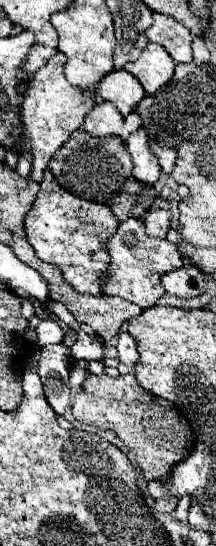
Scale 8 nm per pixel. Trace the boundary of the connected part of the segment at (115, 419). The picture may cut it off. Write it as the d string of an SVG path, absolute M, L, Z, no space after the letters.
M90 374L82 386L82 394L78 394L74 400L72 414L84 424L94 424L116 432L118 438L124 440L136 456L136 462L142 468L146 480L168 480L172 466L188 458L188 452L194 446L194 432L188 420L176 410L170 400L148 394L136 382L134 374L124 374L118 378L112 378L108 374Z

